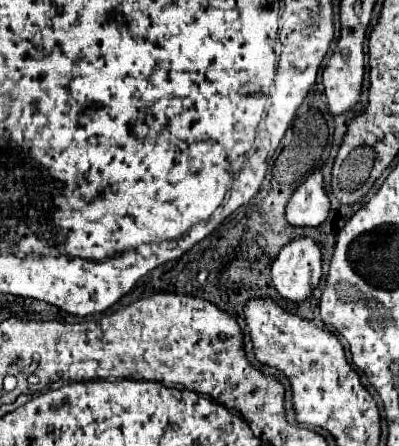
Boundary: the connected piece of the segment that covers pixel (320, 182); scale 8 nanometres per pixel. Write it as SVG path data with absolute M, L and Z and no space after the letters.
M320 173L310 175L302 185L296 187L288 205L286 219L290 225L318 227L326 221L330 213L330 199L324 189L324 179Z

